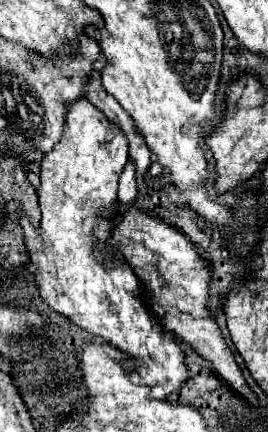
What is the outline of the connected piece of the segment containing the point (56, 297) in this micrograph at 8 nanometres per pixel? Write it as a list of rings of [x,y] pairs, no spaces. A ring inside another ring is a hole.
[[[87,98],[77,100],[73,108],[69,108],[69,116],[65,122],[65,136],[57,142],[57,148],[49,152],[49,156],[41,162],[41,188],[37,190],[39,196],[39,208],[41,208],[41,226],[35,230],[31,226],[28,217],[23,214],[20,224],[25,234],[25,246],[31,262],[35,262],[35,282],[45,288],[41,292],[41,298],[59,314],[67,316],[71,322],[81,326],[83,330],[101,336],[109,340],[115,348],[127,352],[131,356],[131,362],[125,364],[125,368],[131,372],[131,380],[135,384],[147,384],[151,386],[153,398],[167,398],[171,392],[179,390],[181,384],[187,380],[189,372],[183,364],[185,352],[175,342],[175,336],[171,336],[161,322],[151,314],[147,300],[141,292],[141,284],[129,264],[125,262],[123,254],[119,250],[113,250],[109,246],[109,238],[113,232],[113,216],[105,216],[103,212],[115,212],[117,206],[117,184],[119,176],[127,164],[127,140],[123,138],[123,132],[119,132],[117,126],[113,126],[103,112],[99,112]],[[101,248],[101,260],[97,260],[95,250]]]

